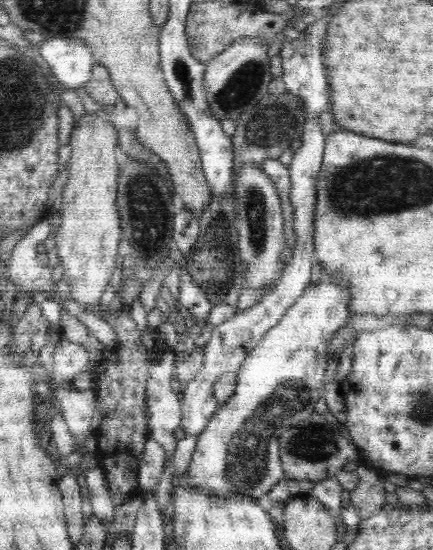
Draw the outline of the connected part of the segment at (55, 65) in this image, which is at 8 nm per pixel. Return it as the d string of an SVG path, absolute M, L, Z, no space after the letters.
M52 37L42 42L39 52L58 84L62 84L64 88L76 90L91 80L96 63L93 61L92 49L86 43Z

